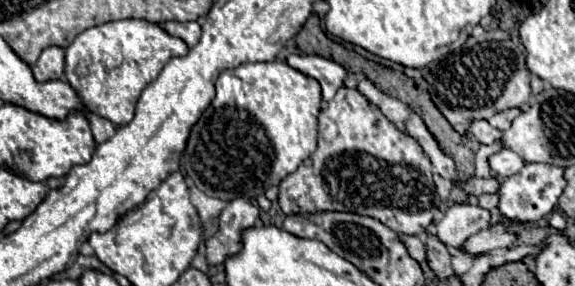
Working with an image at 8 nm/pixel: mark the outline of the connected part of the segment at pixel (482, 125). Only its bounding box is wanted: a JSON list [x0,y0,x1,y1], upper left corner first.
[469,120,493,144]

